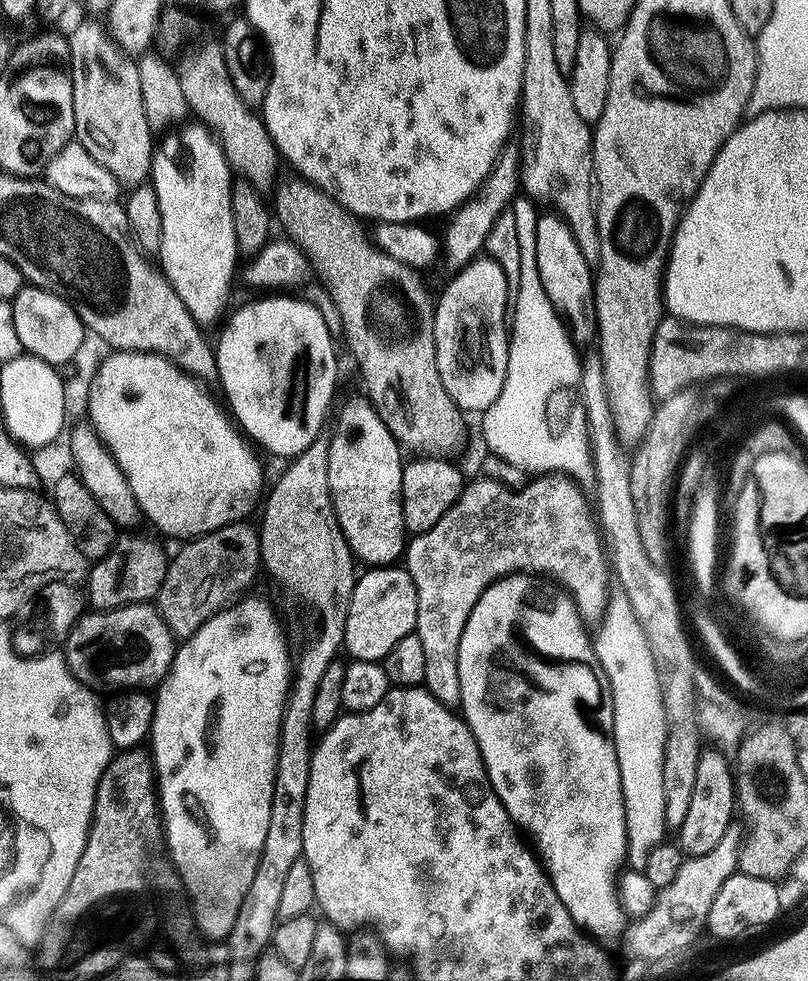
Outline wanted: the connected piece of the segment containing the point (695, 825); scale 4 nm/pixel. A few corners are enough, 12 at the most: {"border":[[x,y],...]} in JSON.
{"border":[[719,747],[701,751],[678,845],[710,854],[738,812]]}

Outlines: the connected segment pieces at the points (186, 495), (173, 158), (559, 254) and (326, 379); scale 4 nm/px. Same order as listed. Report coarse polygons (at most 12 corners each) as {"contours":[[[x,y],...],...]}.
{"contours":[[[116,350],[87,419],[147,523],[191,538],[266,488],[173,360]],[[199,122],[159,141],[159,267],[196,323],[238,272],[234,172]],[[555,212],[534,230],[538,275],[572,343],[596,340],[596,281]],[[288,294],[227,317],[218,384],[247,439],[291,458],[336,392],[323,314]]]}

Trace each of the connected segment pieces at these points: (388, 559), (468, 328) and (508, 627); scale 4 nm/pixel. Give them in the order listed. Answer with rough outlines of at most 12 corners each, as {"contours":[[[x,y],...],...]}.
{"contours":[[[352,396],[328,441],[332,508],[353,557],[406,552],[402,449]],[[477,258],[435,301],[446,394],[484,413],[508,369],[510,276]],[[495,580],[458,646],[494,794],[585,933],[626,810],[571,597]]]}

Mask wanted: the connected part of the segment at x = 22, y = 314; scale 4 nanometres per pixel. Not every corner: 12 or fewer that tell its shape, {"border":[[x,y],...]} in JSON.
{"border":[[25,286],[10,303],[25,353],[61,366],[86,329],[62,298]]}

